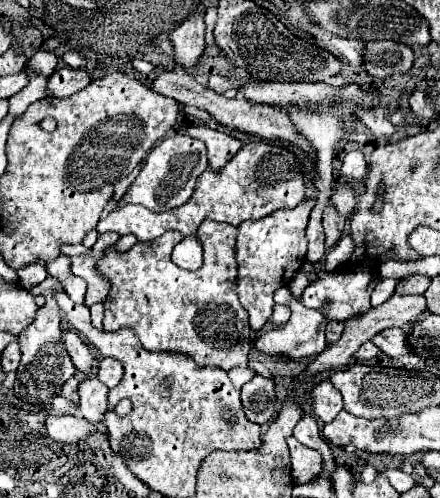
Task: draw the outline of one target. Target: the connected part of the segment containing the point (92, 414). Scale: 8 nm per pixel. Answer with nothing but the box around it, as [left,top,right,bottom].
[79,379,107,425]

